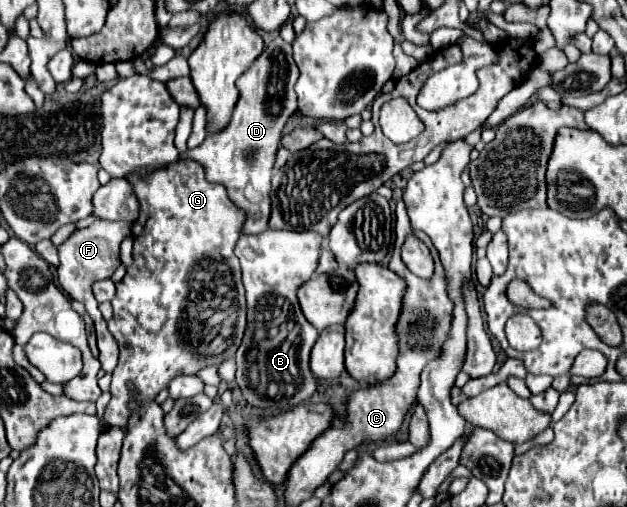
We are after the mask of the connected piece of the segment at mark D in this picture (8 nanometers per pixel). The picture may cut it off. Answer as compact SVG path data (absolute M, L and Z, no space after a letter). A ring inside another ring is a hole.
M279 36L265 46L255 64L237 80L239 102L233 110L229 126L217 134L209 134L205 142L193 150L181 154L181 160L193 158L207 170L207 180L219 182L227 188L227 196L237 208L245 212L243 234L261 234L267 230L271 214L271 174L275 152L283 136L287 118L297 110L297 94L293 90L297 82L297 66L293 60L291 44Z

